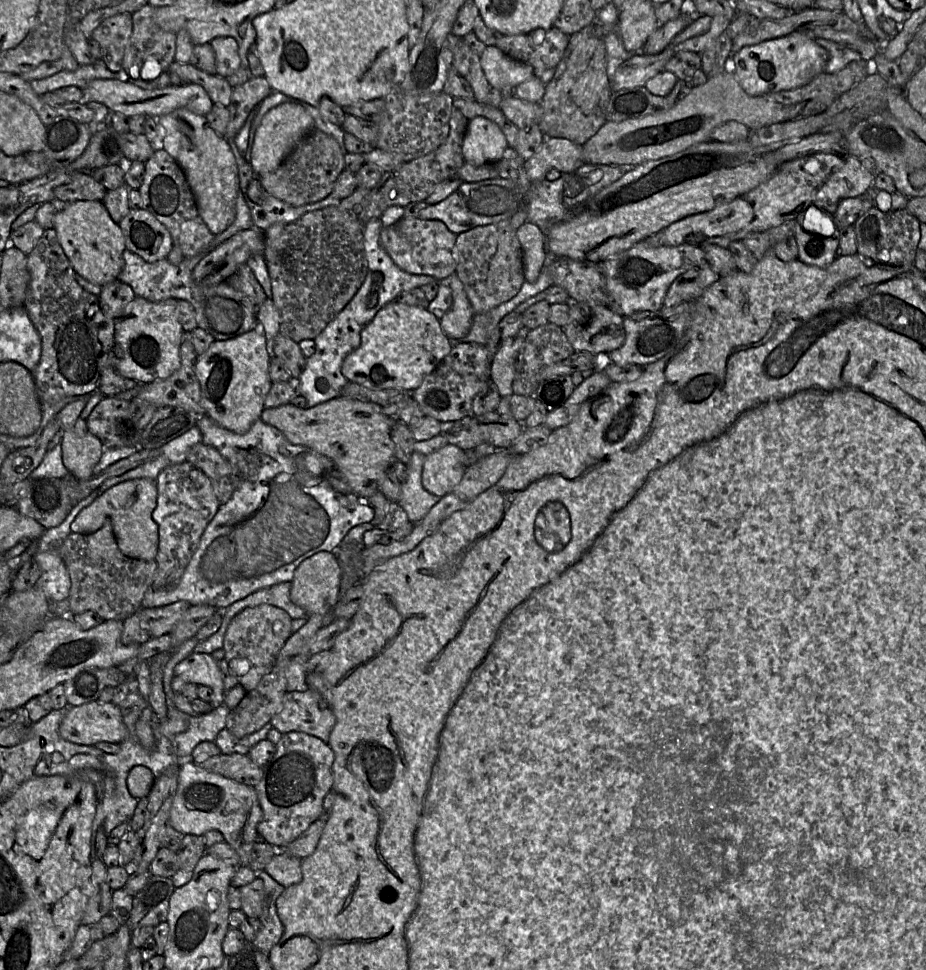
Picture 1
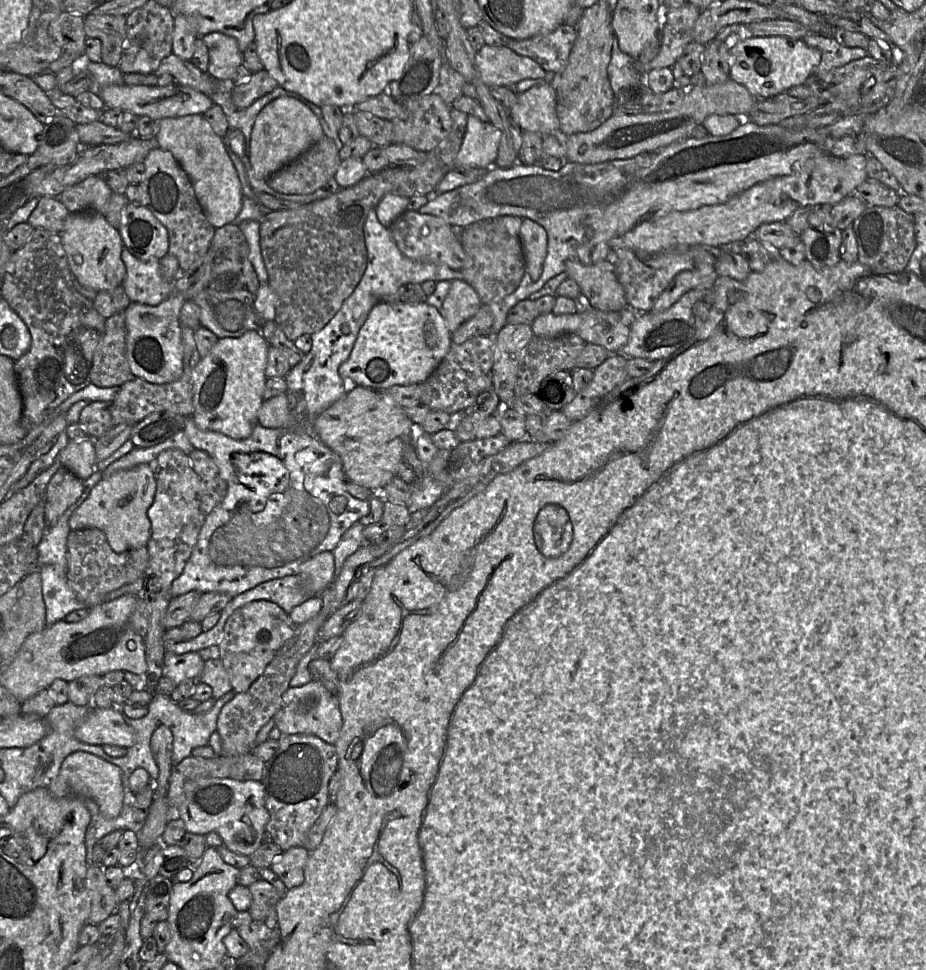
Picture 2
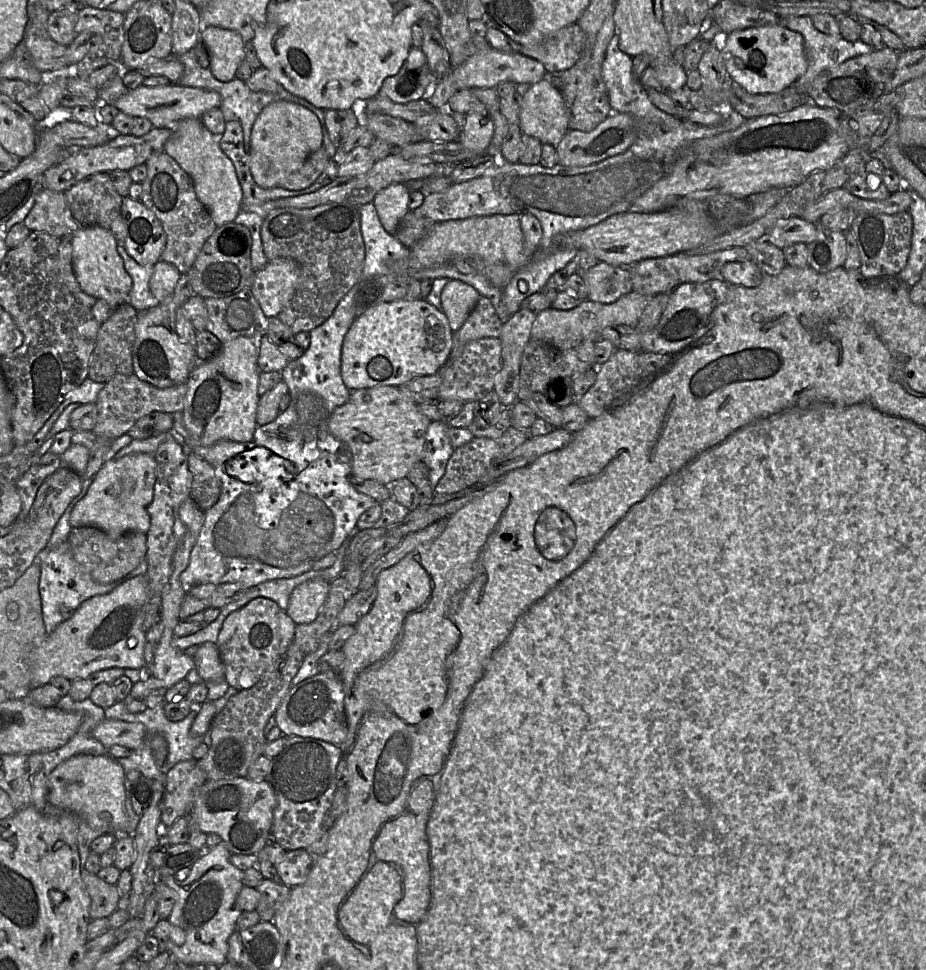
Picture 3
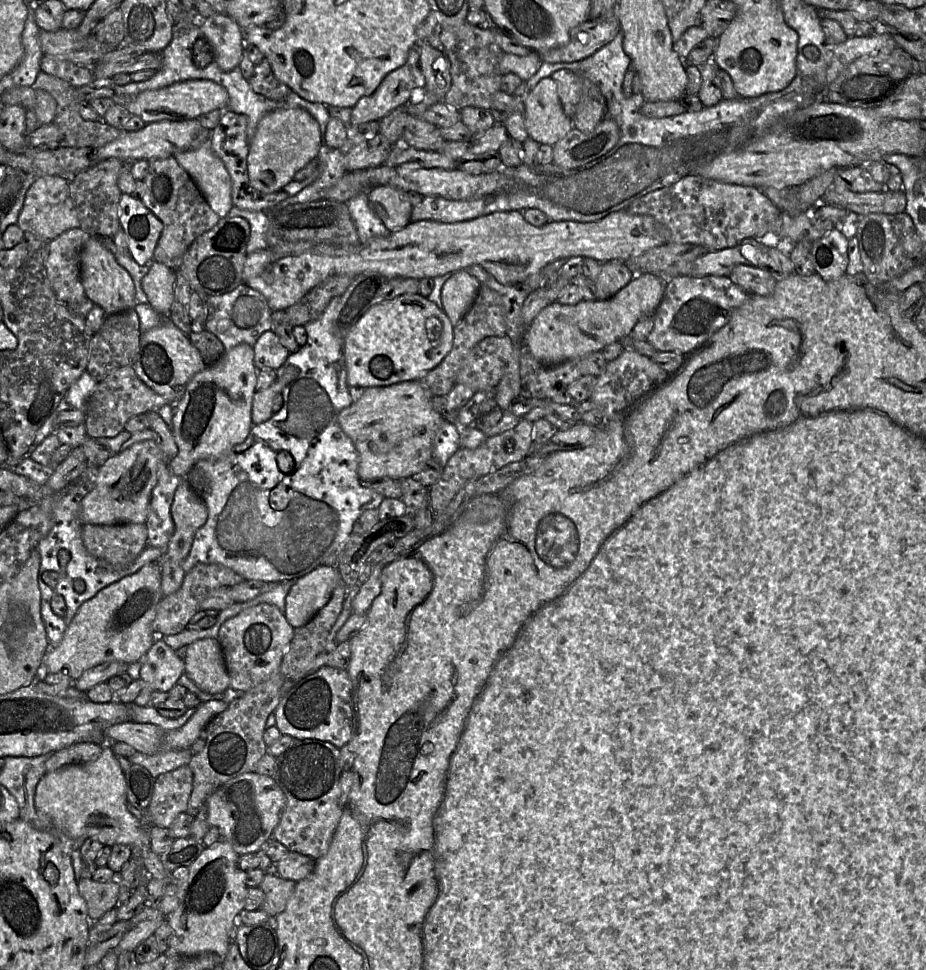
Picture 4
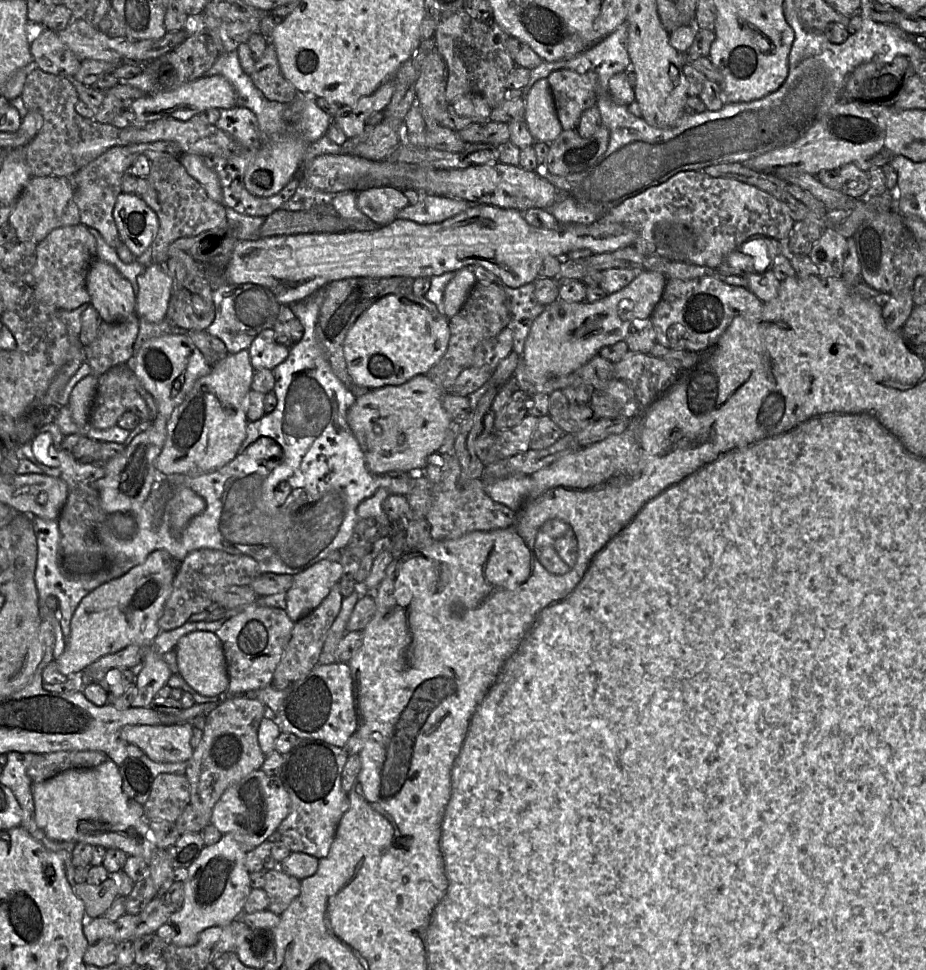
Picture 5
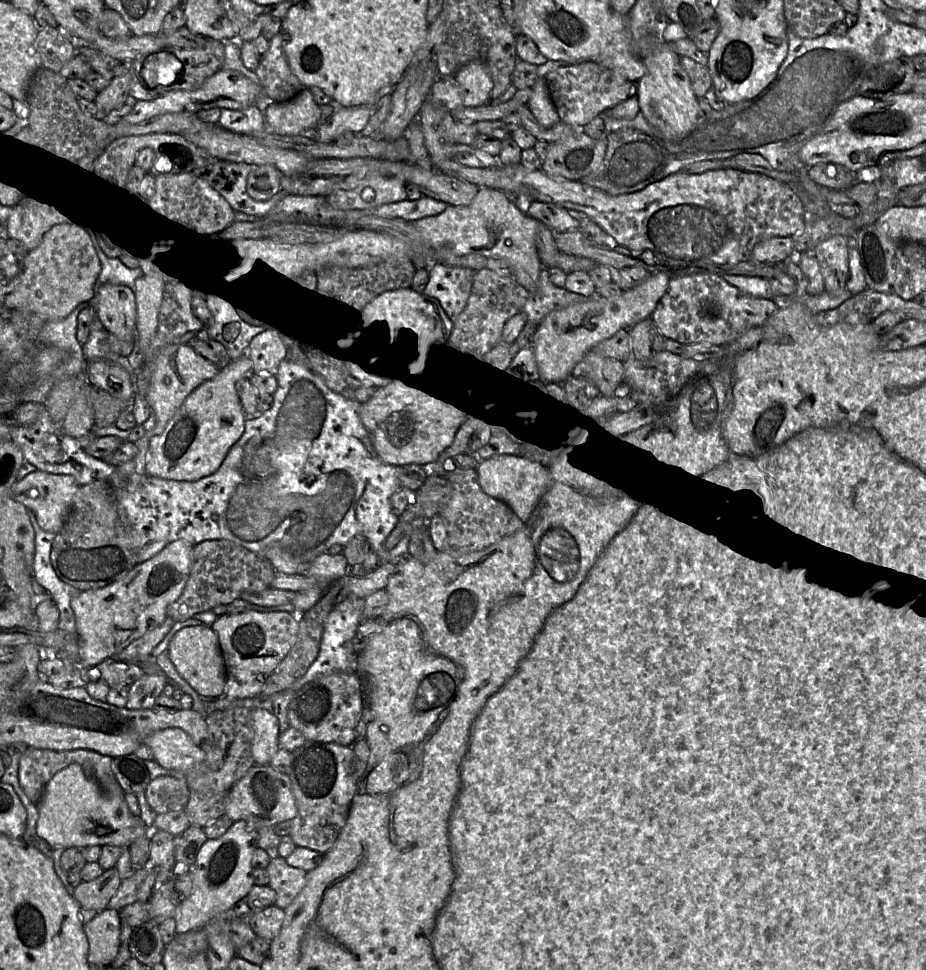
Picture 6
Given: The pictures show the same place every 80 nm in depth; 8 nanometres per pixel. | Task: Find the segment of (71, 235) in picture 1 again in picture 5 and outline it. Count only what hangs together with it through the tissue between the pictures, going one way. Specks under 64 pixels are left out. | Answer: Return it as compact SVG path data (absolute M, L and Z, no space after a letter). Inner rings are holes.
M96 259L88 271L86 288L103 322L115 323L136 314L132 285L113 265Z

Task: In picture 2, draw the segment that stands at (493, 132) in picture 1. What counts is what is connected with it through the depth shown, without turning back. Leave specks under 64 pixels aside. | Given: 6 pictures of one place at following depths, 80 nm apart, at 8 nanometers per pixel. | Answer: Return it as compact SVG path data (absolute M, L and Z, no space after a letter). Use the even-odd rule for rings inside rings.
M468 115L455 167L488 168L495 165L501 135L501 131L489 121Z

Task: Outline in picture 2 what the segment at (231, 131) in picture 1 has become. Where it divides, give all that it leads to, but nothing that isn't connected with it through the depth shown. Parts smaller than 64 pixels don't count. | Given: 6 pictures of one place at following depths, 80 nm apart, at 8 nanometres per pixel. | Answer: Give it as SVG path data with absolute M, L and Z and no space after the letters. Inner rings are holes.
M262 69L252 73L242 83L236 84L232 92L233 104L238 109L245 109L277 87L279 87L278 82L265 69Z

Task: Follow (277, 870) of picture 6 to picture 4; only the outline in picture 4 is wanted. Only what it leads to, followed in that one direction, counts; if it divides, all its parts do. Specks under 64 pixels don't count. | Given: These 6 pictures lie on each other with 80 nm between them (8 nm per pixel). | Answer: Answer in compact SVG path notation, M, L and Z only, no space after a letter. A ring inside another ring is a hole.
M265 874L259 885L259 888L265 894L261 910L274 919L285 910L287 901L292 895L296 883L295 881L284 879L277 874Z

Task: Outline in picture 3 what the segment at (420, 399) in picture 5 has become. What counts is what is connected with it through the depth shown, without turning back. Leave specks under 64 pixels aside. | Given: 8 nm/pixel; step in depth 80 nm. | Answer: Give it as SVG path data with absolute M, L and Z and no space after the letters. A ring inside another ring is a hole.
M377 386L351 390L346 403L337 407L329 419L330 433L348 445L352 453L352 475L363 480L375 480L384 485L405 478L413 466L422 461L426 430L431 423L412 399L405 396L398 386Z

